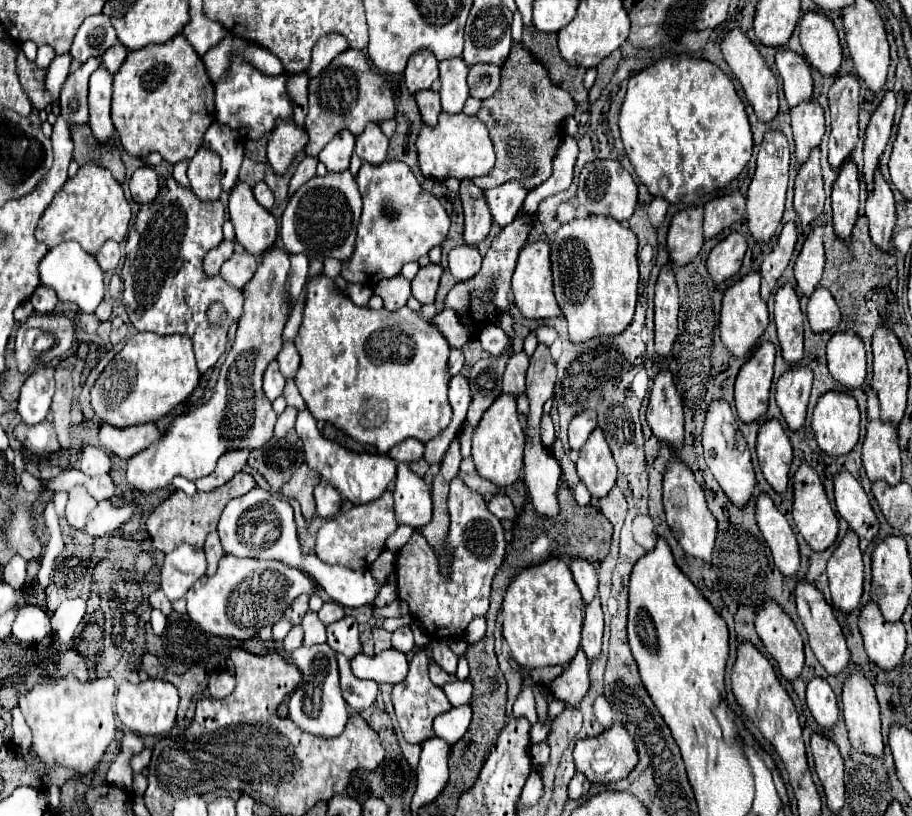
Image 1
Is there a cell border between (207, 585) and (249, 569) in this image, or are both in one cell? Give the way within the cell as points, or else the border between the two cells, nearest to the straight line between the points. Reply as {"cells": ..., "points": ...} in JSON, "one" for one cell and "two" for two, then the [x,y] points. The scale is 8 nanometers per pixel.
{"cells":"one","points":[[228,579]]}

